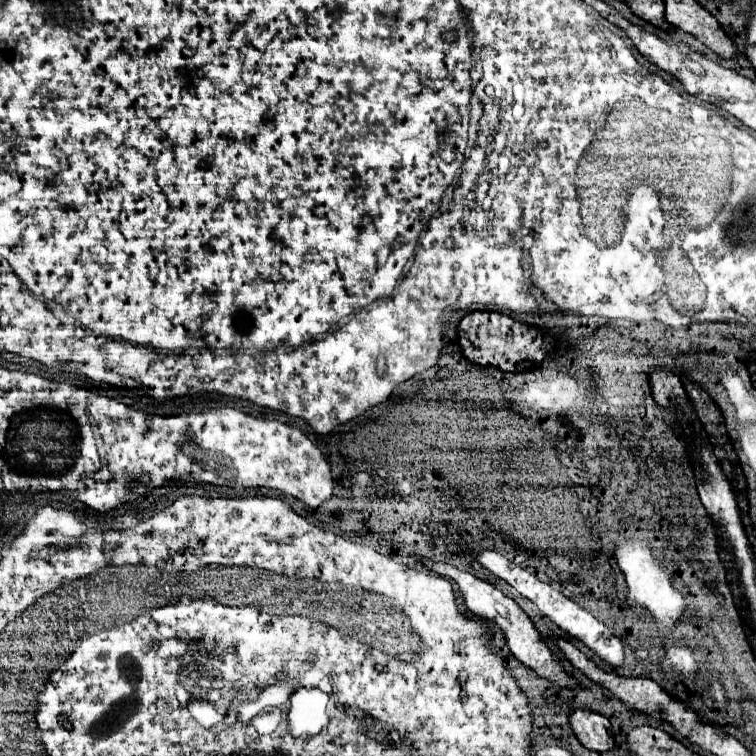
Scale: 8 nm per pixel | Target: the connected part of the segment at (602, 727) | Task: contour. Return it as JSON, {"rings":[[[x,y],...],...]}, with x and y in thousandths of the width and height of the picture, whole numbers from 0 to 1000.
{"rings":[[[761,937],[753,942],[753,955],[755,955],[758,971],[776,992],[800,995],[811,987],[808,958],[800,947],[782,939]]]}

